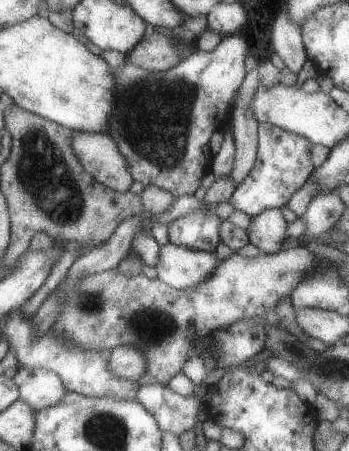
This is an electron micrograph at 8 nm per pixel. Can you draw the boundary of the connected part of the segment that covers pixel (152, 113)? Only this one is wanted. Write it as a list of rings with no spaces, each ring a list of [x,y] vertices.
[[[237,34],[224,35],[213,52],[195,49],[185,60],[173,68],[161,72],[149,72],[127,59],[123,66],[111,67],[115,78],[115,106],[109,118],[109,134],[117,142],[121,154],[127,160],[127,168],[133,180],[144,186],[158,186],[175,198],[194,195],[201,186],[201,178],[212,172],[213,153],[209,139],[215,131],[224,131],[231,122],[235,96],[246,77],[245,58],[249,56],[249,38]]]

